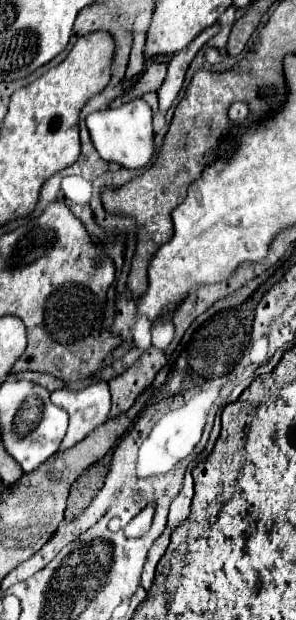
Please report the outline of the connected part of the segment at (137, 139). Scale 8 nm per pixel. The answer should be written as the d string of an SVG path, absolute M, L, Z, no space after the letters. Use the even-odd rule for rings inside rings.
M143 99L129 101L117 109L93 111L85 119L91 141L105 161L115 161L127 169L145 167L153 157L153 113Z

